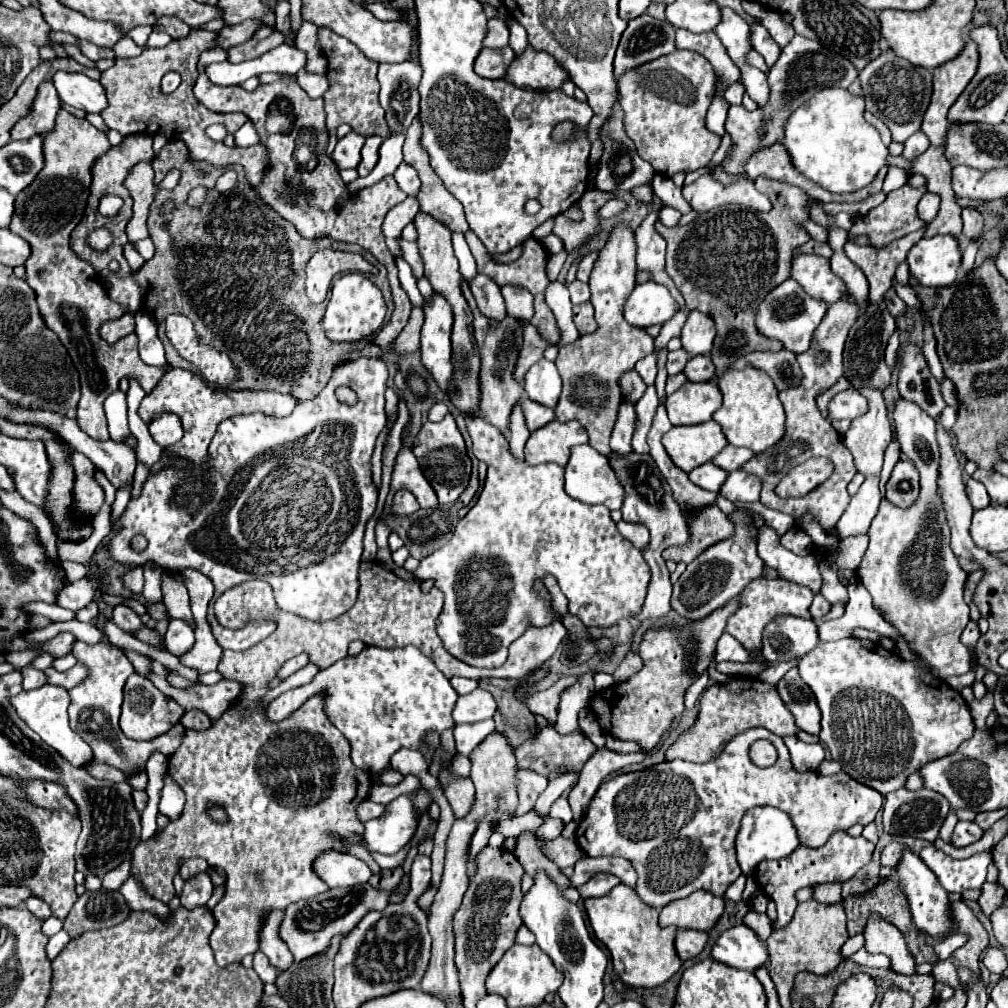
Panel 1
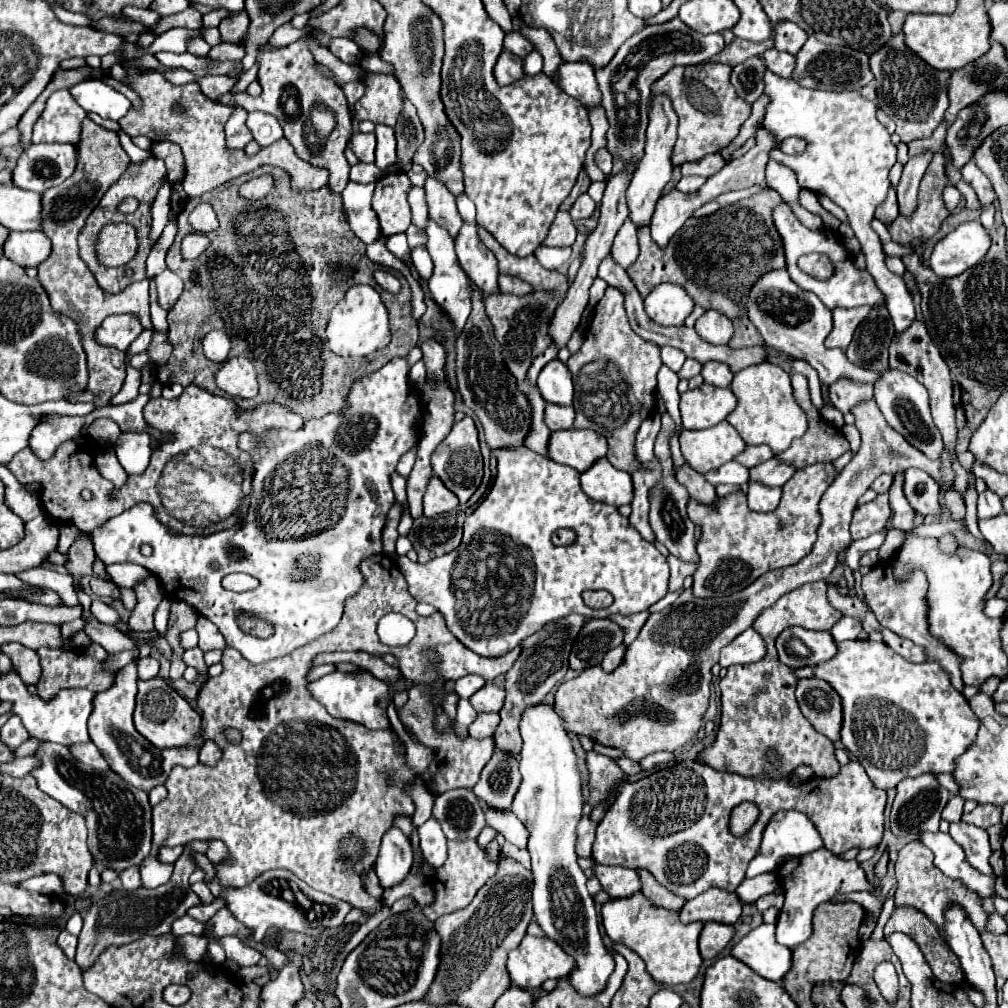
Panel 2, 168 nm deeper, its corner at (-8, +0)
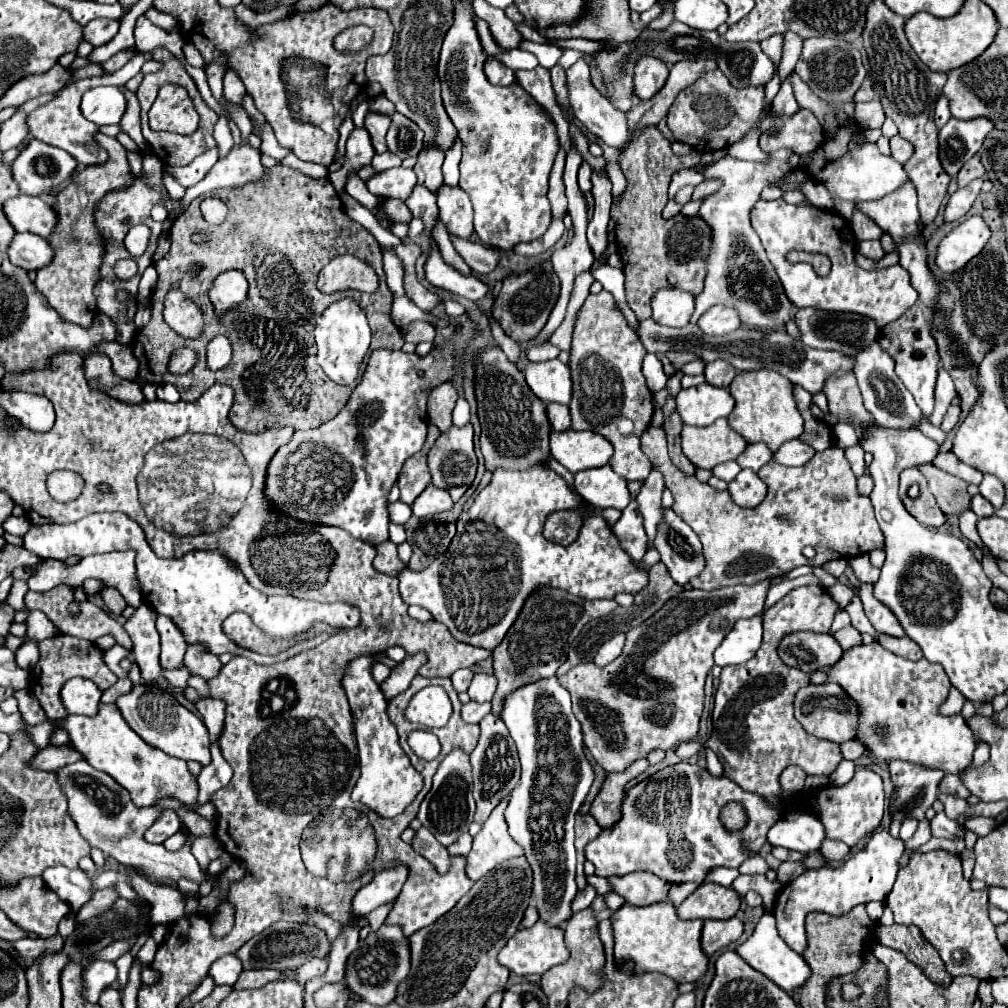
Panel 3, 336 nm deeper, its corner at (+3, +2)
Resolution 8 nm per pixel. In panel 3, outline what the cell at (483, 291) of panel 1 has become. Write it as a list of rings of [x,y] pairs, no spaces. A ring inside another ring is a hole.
[[[443,185],[437,193],[439,219],[447,227],[447,233],[459,239],[471,239],[473,235],[473,209],[467,193],[459,187],[451,189]]]

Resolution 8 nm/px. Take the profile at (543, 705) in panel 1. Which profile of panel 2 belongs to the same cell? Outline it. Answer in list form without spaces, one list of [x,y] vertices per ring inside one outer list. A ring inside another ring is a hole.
[[[874,399],[858,403],[858,407],[850,413],[854,415],[854,425],[862,435],[862,445],[820,501],[822,525],[812,553],[796,565],[762,575],[746,589],[728,597],[698,599],[692,591],[684,589],[670,607],[648,617],[638,637],[628,645],[624,661],[612,673],[604,673],[600,665],[593,665],[558,687],[554,705],[566,719],[568,731],[574,735],[586,735],[600,745],[622,749],[624,757],[632,761],[642,761],[646,755],[656,751],[676,751],[684,747],[702,727],[702,717],[710,699],[712,667],[718,663],[720,649],[748,629],[754,619],[782,595],[804,583],[826,579],[832,573],[838,565],[838,553],[852,541],[852,511],[878,475],[894,475],[916,467],[932,475],[942,489],[948,487],[940,475],[942,461],[928,459],[898,431],[894,431],[878,411]],[[582,727],[588,733],[582,733]]]

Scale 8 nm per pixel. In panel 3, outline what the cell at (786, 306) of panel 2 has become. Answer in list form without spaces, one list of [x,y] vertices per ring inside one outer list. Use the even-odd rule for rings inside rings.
[[[789,149],[771,153],[771,165],[759,165],[753,161],[741,161],[735,157],[725,157],[719,163],[705,169],[705,177],[723,177],[723,189],[707,197],[701,205],[699,215],[713,229],[713,253],[707,263],[707,279],[701,295],[695,297],[695,311],[691,321],[697,321],[709,307],[727,305],[739,313],[739,319],[745,327],[759,331],[779,331],[795,315],[795,305],[787,299],[783,285],[767,261],[767,253],[759,241],[759,235],[751,227],[751,209],[761,199],[763,187],[773,181],[779,181],[789,173],[787,157]]]

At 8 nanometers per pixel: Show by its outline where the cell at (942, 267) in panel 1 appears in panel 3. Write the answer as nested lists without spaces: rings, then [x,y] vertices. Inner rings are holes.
[[[979,215],[965,219],[949,235],[941,239],[935,257],[937,267],[945,273],[953,273],[961,269],[971,257],[975,257],[983,249],[989,237],[991,231],[987,231],[987,225]]]

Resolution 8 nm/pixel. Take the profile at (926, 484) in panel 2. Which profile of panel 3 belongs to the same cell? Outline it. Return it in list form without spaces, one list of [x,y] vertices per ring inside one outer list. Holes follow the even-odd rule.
[[[905,469],[901,473],[901,487],[899,497],[905,505],[905,509],[923,525],[939,527],[945,523],[945,515],[935,503],[935,497],[927,489],[925,477],[915,469]]]

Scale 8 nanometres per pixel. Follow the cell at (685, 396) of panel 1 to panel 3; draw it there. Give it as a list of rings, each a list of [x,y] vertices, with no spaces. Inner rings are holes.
[[[701,383],[691,389],[681,389],[677,393],[677,413],[683,425],[705,427],[719,417],[727,417],[735,401],[727,389]]]

